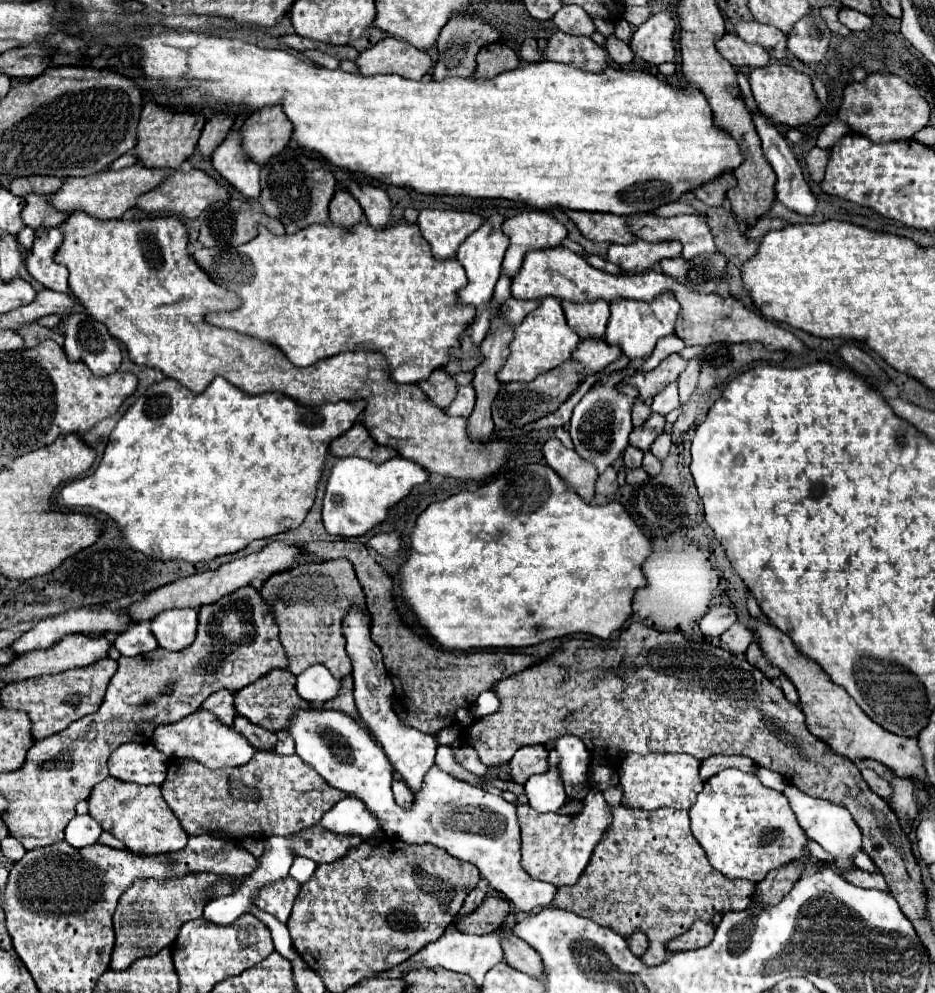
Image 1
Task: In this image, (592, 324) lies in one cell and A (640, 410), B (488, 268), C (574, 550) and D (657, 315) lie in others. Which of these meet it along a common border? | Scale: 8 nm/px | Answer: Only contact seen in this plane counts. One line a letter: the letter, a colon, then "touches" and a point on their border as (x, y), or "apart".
A: apart
B: apart
C: apart
D: touches (608, 320)

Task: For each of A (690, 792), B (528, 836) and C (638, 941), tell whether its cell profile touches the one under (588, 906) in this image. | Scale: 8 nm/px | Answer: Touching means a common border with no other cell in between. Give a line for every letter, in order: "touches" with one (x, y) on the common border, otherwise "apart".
A: touches (655, 809)
B: touches (592, 852)
C: touches (645, 936)

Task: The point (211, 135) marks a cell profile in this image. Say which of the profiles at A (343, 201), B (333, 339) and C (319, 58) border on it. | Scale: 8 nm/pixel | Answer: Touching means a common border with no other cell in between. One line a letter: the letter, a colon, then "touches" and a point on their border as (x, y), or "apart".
A: apart
B: apart
C: apart

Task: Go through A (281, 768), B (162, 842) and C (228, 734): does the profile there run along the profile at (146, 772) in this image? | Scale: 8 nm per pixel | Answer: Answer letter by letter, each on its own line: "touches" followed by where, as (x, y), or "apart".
A: touches (166, 771)
B: touches (132, 781)
C: touches (159, 750)

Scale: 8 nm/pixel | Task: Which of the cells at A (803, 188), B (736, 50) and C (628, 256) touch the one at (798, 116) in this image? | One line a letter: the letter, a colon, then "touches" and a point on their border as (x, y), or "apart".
A: touches (768, 118)
B: touches (760, 66)
C: apart

